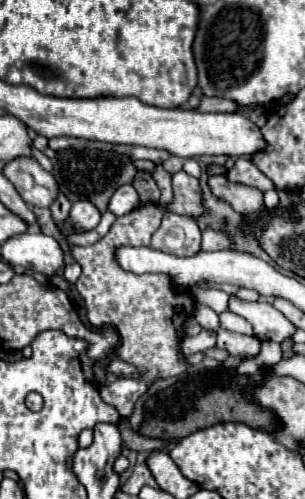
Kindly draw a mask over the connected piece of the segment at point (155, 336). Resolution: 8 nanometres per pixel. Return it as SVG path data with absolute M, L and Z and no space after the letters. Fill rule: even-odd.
M177 171L173 175L173 201L165 207L159 207L157 203L147 203L145 207L137 207L131 213L118 217L111 225L109 233L89 247L73 247L71 255L81 265L83 275L75 283L77 291L85 299L87 307L87 319L93 327L111 325L119 333L119 347L117 357L133 363L139 369L139 379L121 379L115 383L109 383L101 389L101 397L105 403L117 407L119 415L125 419L133 413L135 401L147 393L147 389L157 379L167 379L181 375L189 369L189 363L185 363L183 353L179 351L179 343L185 335L185 321L175 319L183 311L185 315L195 311L195 301L189 291L175 291L175 285L169 275L163 273L127 273L119 267L115 259L117 247L133 247L133 245L149 245L151 235L157 231L161 219L165 213L177 213L187 217L199 217L205 213L203 207L203 193L199 187L199 179L187 175L185 171Z

